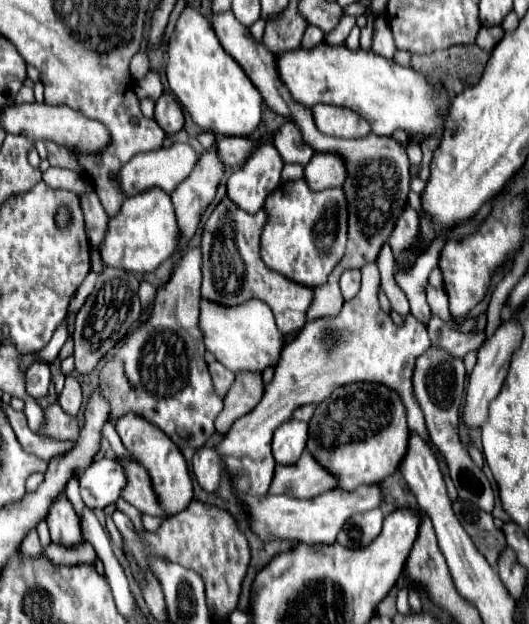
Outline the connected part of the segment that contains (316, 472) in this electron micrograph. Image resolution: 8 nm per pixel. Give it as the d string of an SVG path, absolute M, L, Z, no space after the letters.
M305 451L297 463L275 467L275 477L269 493L283 493L283 489L291 489L295 497L315 497L335 487L337 477L319 461L315 461L309 451Z

